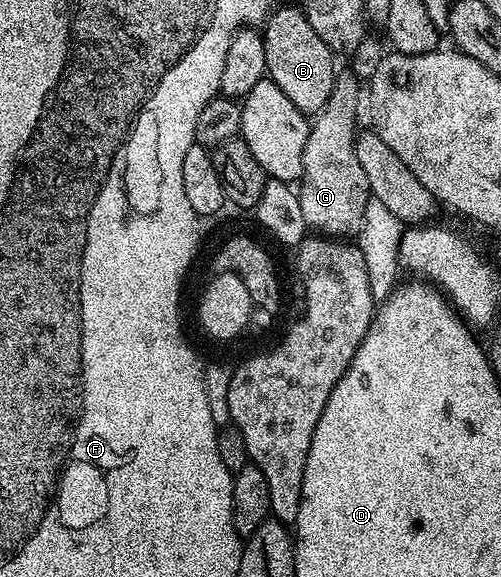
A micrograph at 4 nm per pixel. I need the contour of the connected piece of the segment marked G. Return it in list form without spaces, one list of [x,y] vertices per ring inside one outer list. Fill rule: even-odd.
[[[344,74],[336,77],[329,100],[310,125],[297,190],[308,229],[334,238],[347,238],[358,233],[365,208],[371,200],[368,181],[358,163],[355,148],[355,136],[359,128],[356,122],[360,85],[353,74]]]

